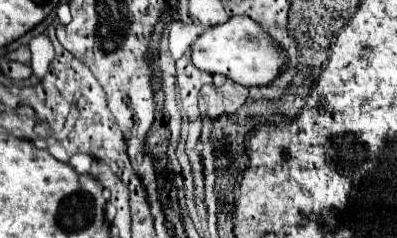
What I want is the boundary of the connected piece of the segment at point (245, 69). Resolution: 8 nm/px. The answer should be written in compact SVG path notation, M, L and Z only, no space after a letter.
M230 17L226 23L210 27L194 41L192 63L202 71L220 73L240 85L252 87L274 81L278 69L282 67L282 55L270 43L270 37L264 33L264 29L250 17Z

